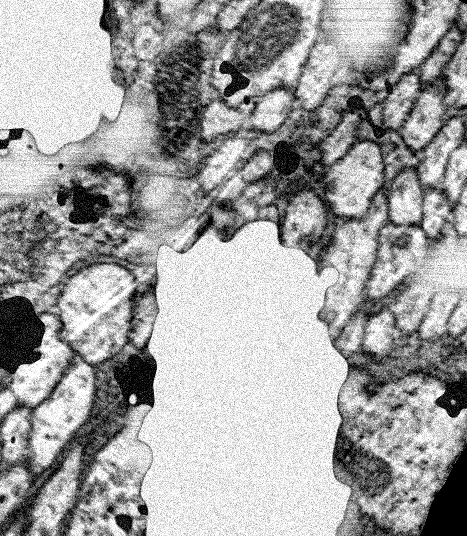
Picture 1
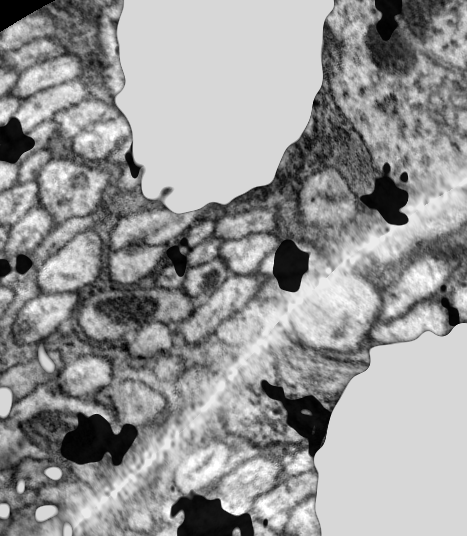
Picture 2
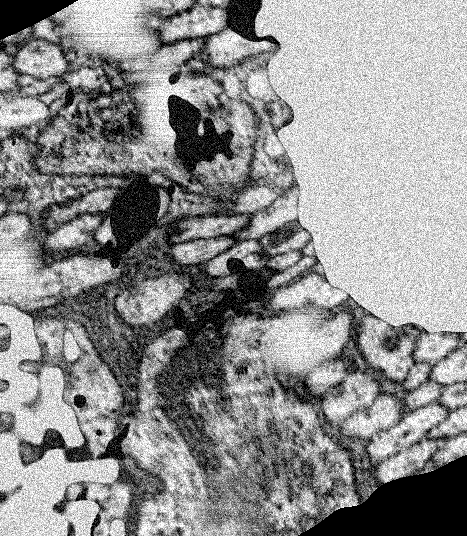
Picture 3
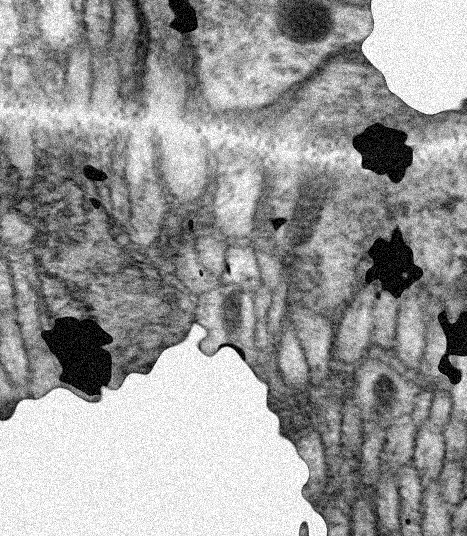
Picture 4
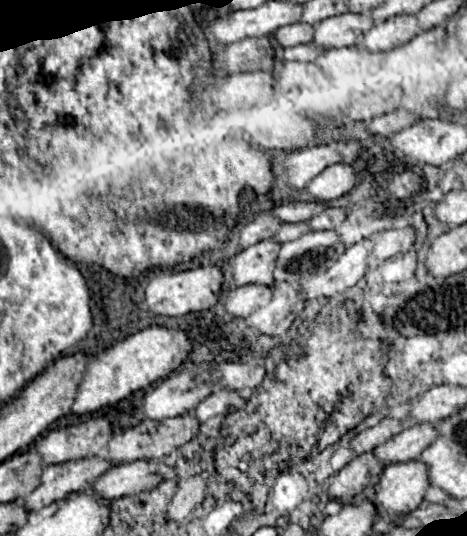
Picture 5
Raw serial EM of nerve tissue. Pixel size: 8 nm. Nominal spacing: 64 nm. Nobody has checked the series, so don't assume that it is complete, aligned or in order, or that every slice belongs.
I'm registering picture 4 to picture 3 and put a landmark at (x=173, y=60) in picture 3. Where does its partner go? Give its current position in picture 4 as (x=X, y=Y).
(x=29, y=301)

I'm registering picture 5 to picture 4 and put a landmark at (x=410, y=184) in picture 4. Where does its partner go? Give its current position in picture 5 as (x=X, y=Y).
(x=112, y=131)

